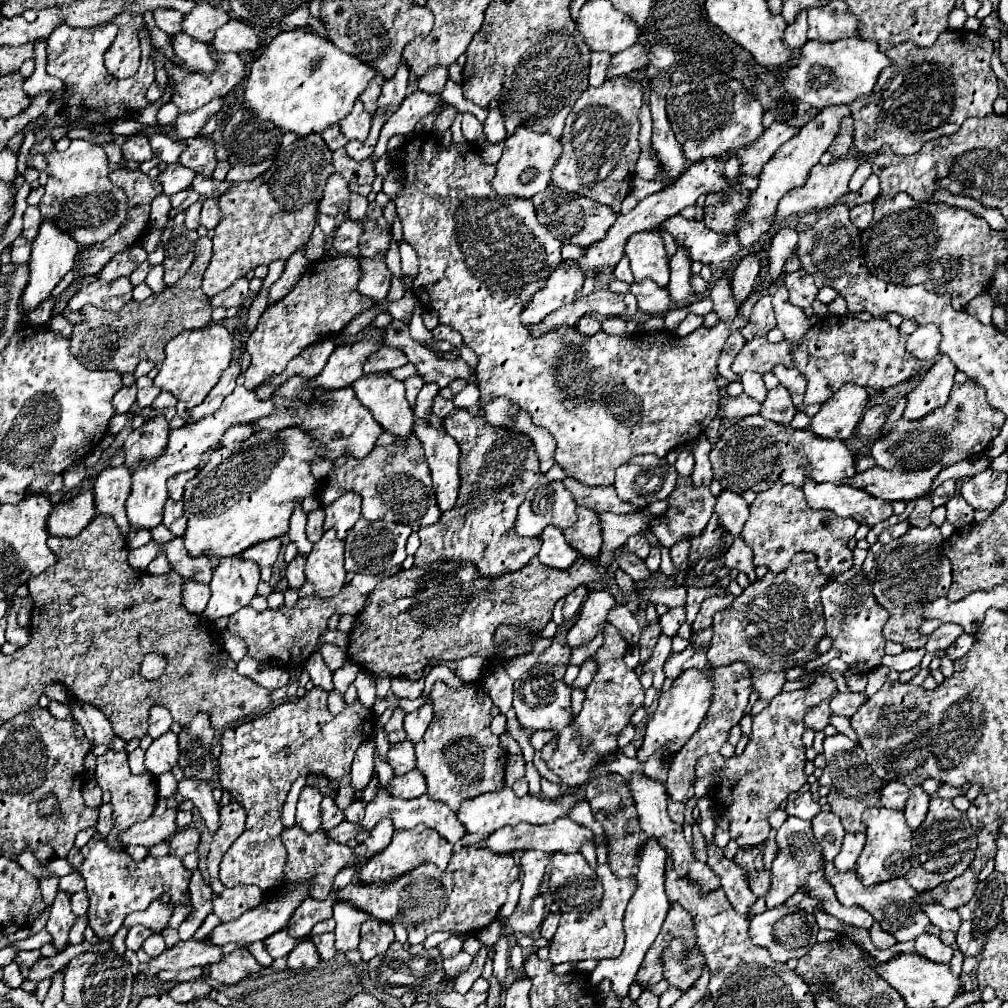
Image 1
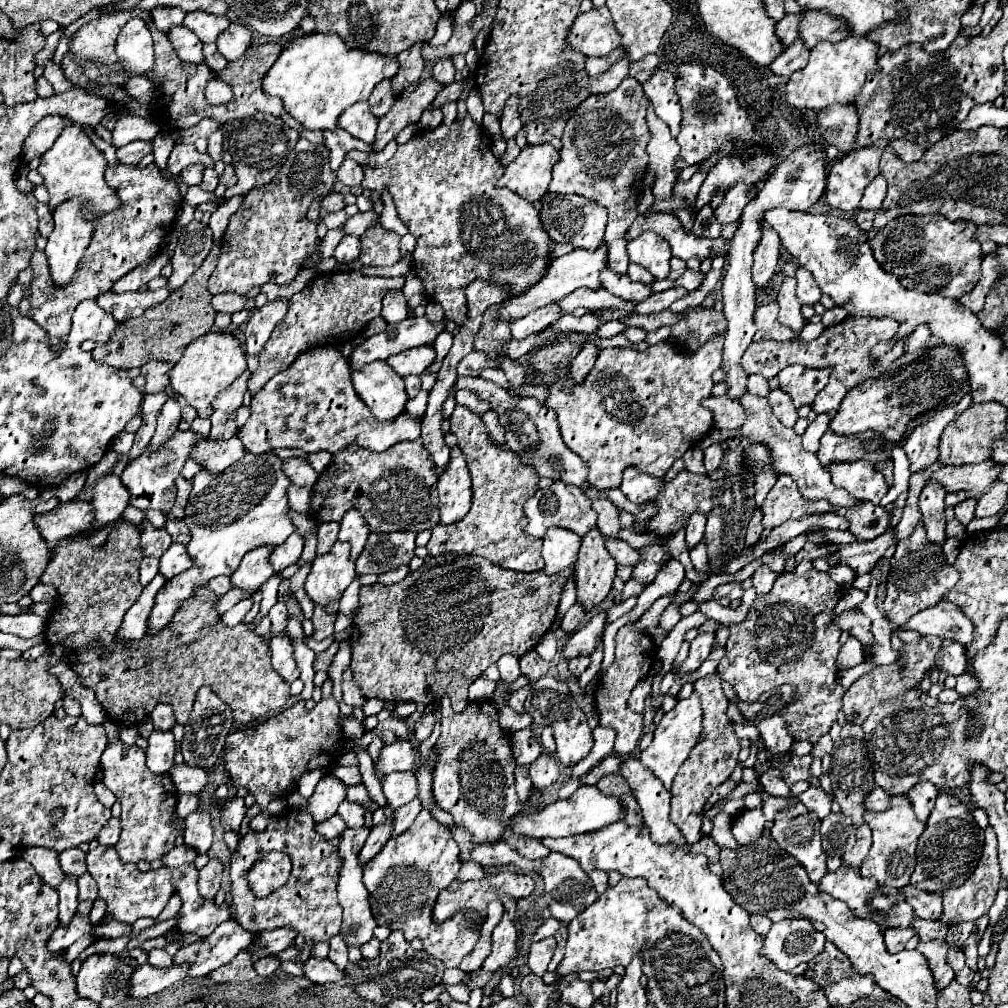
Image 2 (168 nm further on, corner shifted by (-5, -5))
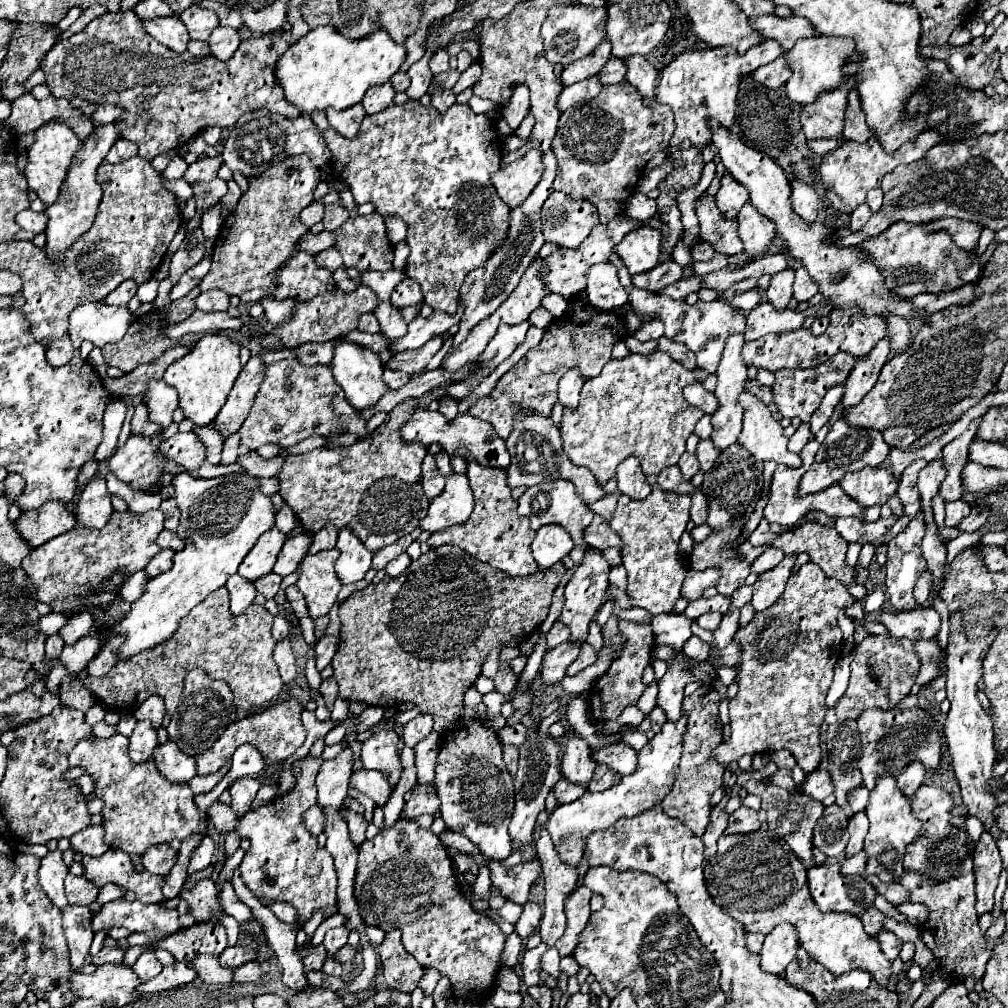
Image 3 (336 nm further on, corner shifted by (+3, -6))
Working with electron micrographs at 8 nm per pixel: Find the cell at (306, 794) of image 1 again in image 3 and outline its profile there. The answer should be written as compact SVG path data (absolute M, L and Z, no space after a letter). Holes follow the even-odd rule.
M344 747L334 759L322 763L320 773L316 777L318 787L318 807L342 807L342 801L348 793L348 779L352 775L352 749Z

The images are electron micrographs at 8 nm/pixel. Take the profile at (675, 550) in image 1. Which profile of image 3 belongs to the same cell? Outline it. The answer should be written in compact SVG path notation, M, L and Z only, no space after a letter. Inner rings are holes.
M696 489L694 495L692 495L690 519L692 519L696 525L702 525L702 523L706 523L706 515L708 515L708 511L706 511L706 495L702 495L702 491Z

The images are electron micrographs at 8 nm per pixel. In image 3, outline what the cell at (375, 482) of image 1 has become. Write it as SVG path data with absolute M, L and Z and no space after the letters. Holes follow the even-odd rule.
M406 399L386 415L386 421L370 439L356 441L348 447L320 447L304 455L288 455L284 459L284 465L276 475L280 483L278 493L282 493L282 499L296 511L304 531L318 533L326 523L334 523L338 529L348 527L366 545L366 549L374 553L398 541L402 535L412 533L420 525L430 505L422 491L422 461L428 451L426 445L402 443L400 437L400 427L404 423L402 415L412 415L416 409L420 409L420 401Z

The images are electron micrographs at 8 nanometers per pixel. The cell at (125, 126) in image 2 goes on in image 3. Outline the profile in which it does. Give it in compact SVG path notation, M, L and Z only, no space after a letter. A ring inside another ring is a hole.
M114 123L108 125L100 125L94 129L94 133L82 143L80 151L76 151L70 171L64 179L62 185L62 195L58 195L58 199L46 207L46 215L50 217L48 227L46 227L46 235L48 235L48 243L46 243L46 253L52 259L60 259L64 255L64 251L80 237L84 235L84 231L88 231L88 227L92 227L92 221L96 217L96 209L100 205L102 199L102 187L96 181L96 169L98 165L104 161L108 149L114 145L114 141L120 137L118 129Z

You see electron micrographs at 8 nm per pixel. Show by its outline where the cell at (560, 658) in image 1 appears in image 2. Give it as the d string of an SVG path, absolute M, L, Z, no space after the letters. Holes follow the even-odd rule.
M582 656L582 658L574 658L574 660L568 660L568 670L578 678L590 664L590 656Z

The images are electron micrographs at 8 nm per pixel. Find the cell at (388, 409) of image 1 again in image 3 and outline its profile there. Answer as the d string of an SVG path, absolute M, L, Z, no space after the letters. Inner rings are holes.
M340 339L336 349L334 349L334 359L330 363L330 369L334 373L336 383L344 389L346 401L356 409L374 407L378 403L378 399L388 391L386 383L382 383L384 365L382 365L378 353L374 353L372 349L366 349L366 347L358 345L358 343L350 343L346 339Z

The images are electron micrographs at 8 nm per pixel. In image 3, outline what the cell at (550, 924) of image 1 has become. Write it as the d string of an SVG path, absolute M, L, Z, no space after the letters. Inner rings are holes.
M538 945L536 949L528 949L522 955L522 979L526 987L540 983L540 957L546 951L546 945Z

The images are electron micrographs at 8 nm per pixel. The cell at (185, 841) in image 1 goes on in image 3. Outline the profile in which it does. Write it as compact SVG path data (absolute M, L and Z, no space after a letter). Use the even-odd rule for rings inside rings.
M162 843L158 847L148 847L142 853L144 869L154 875L166 875L174 863L176 863L176 855L168 843Z

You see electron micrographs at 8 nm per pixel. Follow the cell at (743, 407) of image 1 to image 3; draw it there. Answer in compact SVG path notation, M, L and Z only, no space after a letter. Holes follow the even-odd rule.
M694 381L694 383L690 383L690 385L684 387L684 397L686 397L686 401L688 401L690 405L700 407L700 409L702 409L704 413L708 413L708 415L712 415L712 413L718 409L718 399L716 399L716 395L710 393L710 391L706 391L706 389L702 387L702 383L698 383L698 381Z

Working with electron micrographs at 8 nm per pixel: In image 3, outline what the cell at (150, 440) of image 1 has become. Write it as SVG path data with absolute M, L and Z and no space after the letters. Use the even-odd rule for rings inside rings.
M150 379L144 403L150 413L150 421L168 427L172 423L172 413L178 407L178 393L164 379Z

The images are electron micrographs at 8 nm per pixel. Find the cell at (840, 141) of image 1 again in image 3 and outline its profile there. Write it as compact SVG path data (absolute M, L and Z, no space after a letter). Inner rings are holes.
M842 83L842 87L836 87L836 91L826 91L826 95L818 95L814 103L802 107L800 123L806 139L840 137L848 89L848 83Z

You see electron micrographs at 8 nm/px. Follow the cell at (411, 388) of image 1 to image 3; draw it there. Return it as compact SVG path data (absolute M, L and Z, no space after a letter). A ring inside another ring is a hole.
M384 369L384 383L390 387L390 389L400 389L404 383L408 383L410 377L402 371L392 371L392 369Z

